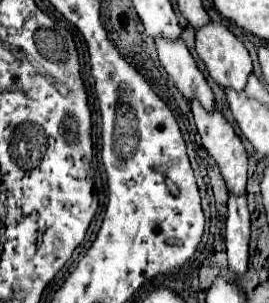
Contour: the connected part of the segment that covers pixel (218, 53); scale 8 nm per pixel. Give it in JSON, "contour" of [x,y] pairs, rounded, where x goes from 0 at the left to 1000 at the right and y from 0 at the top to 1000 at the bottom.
{"contour":[[[777,73],[725,112],[732,178],[762,205],[777,251],[822,290],[896,304],[933,244],[933,185],[903,139],[866,119],[829,79]]]}

